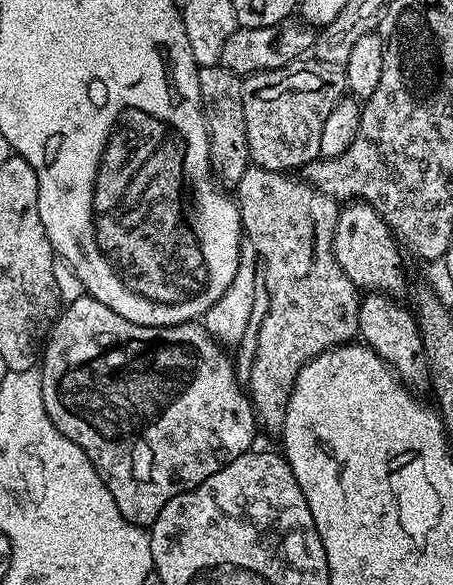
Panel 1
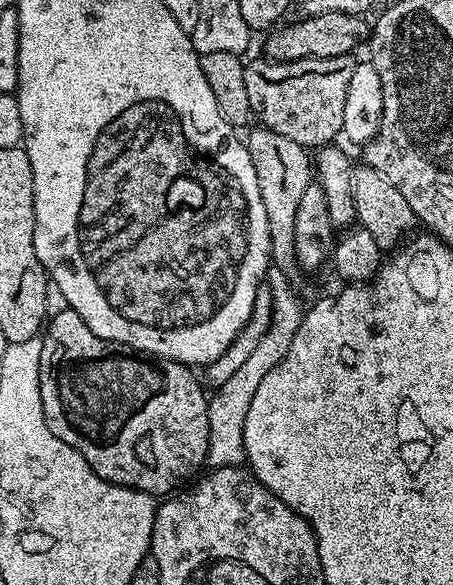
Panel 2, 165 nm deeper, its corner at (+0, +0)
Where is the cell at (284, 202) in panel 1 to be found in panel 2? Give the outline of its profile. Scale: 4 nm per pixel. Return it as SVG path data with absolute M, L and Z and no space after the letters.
M263 126L254 128L247 133L249 136L246 137L246 143L254 162L254 170L258 174L258 188L262 190L262 202L266 205L266 220L270 222L272 259L275 267L292 270L297 267L295 219L302 194L314 180L314 160L309 149L298 142L290 142L290 138L282 138L282 134Z

